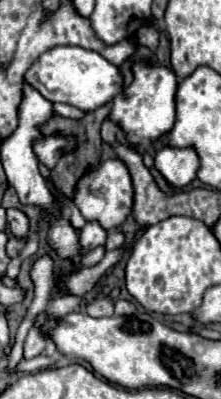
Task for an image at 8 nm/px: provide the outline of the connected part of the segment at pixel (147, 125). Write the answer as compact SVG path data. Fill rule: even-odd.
M147 60L133 62L131 70L133 70L133 82L125 88L125 92L121 92L121 96L115 98L109 118L119 122L119 126L127 132L127 140L131 144L151 142L167 134L175 124L177 78L171 68L149 64Z

